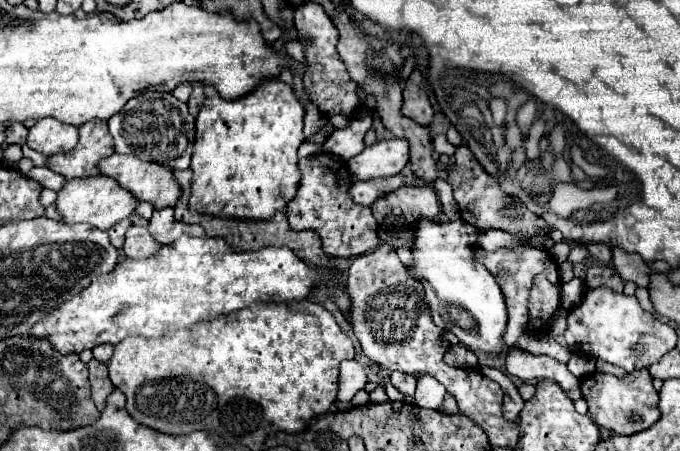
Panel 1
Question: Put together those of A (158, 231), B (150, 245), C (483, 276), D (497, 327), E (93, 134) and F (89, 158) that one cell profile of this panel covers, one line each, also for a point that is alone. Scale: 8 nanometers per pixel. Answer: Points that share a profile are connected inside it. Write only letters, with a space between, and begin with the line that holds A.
A
B
C D
E F

